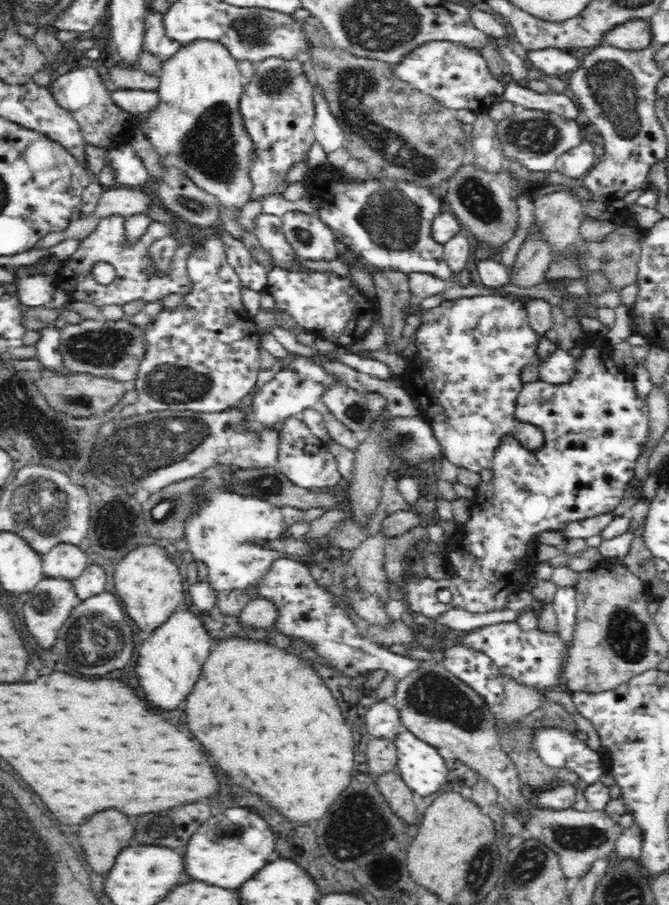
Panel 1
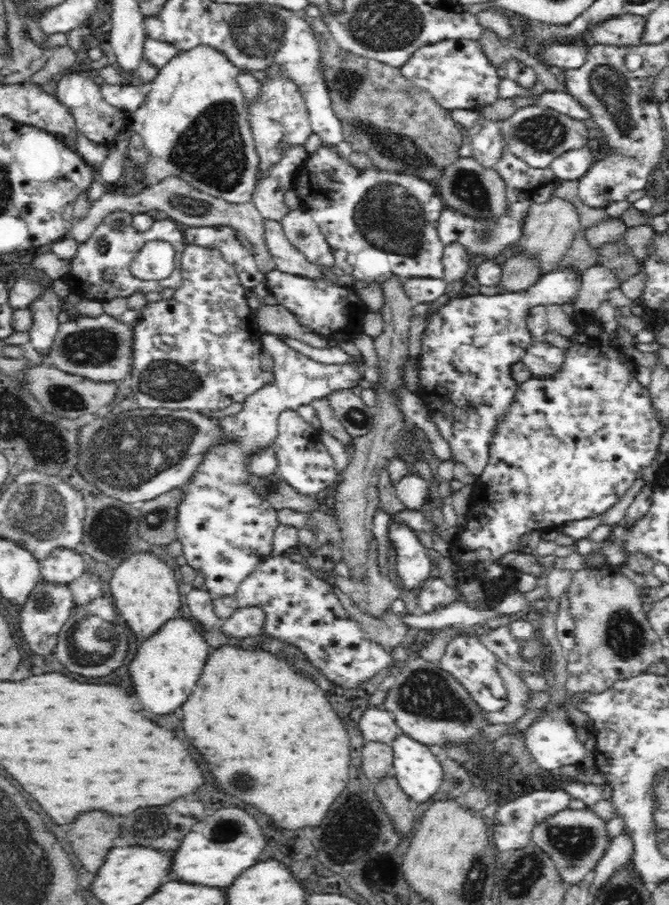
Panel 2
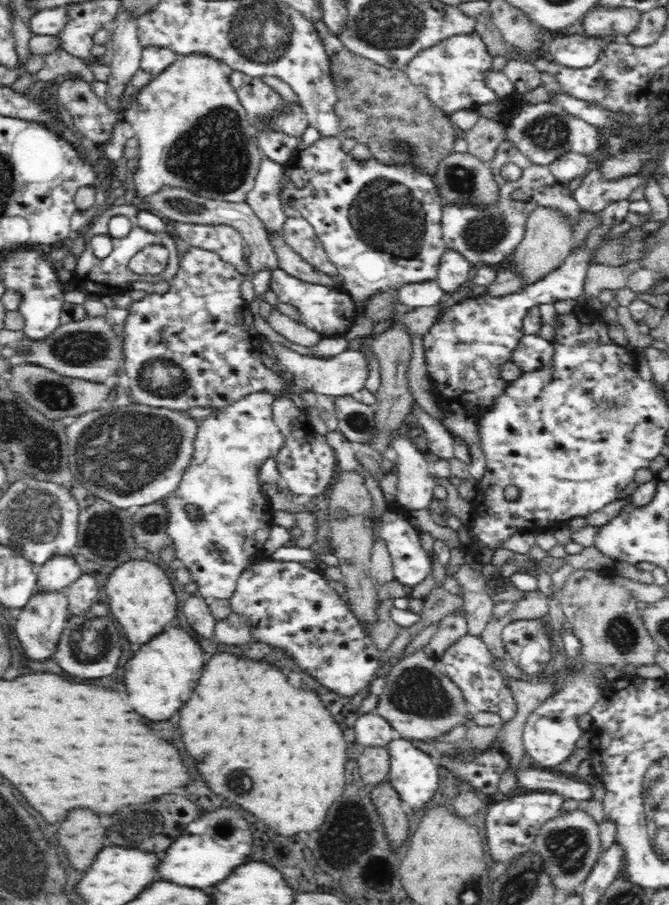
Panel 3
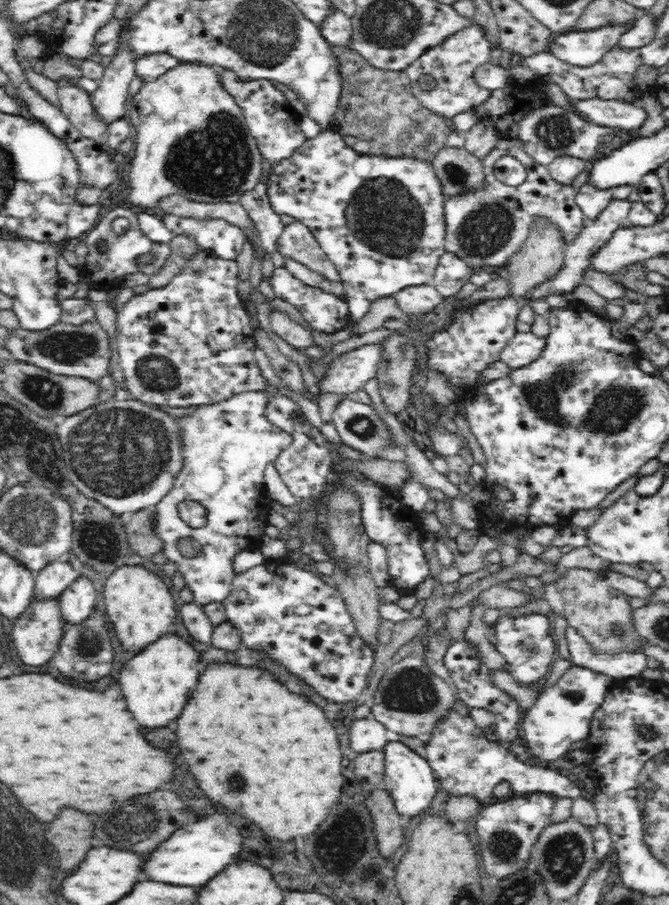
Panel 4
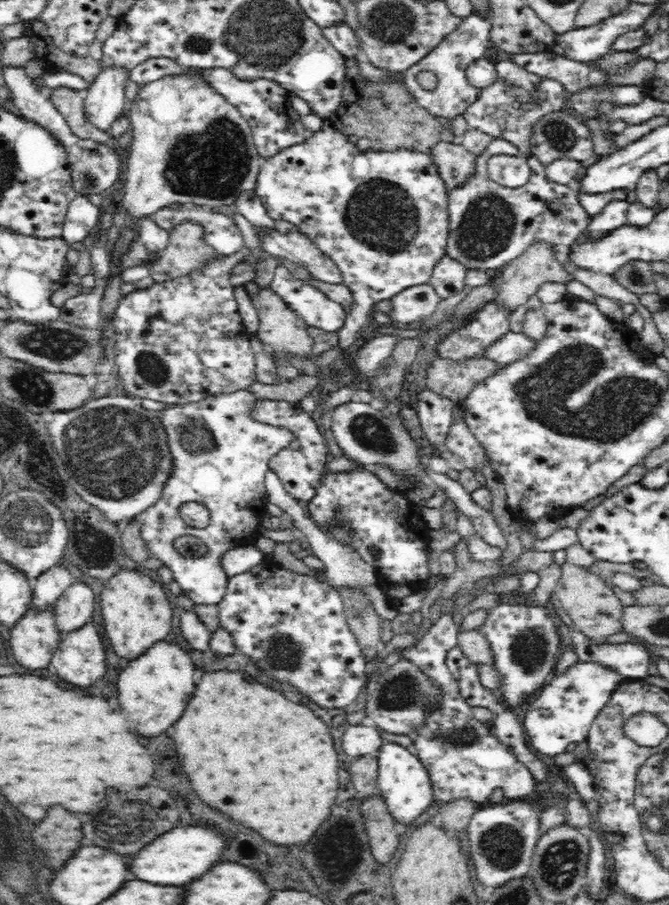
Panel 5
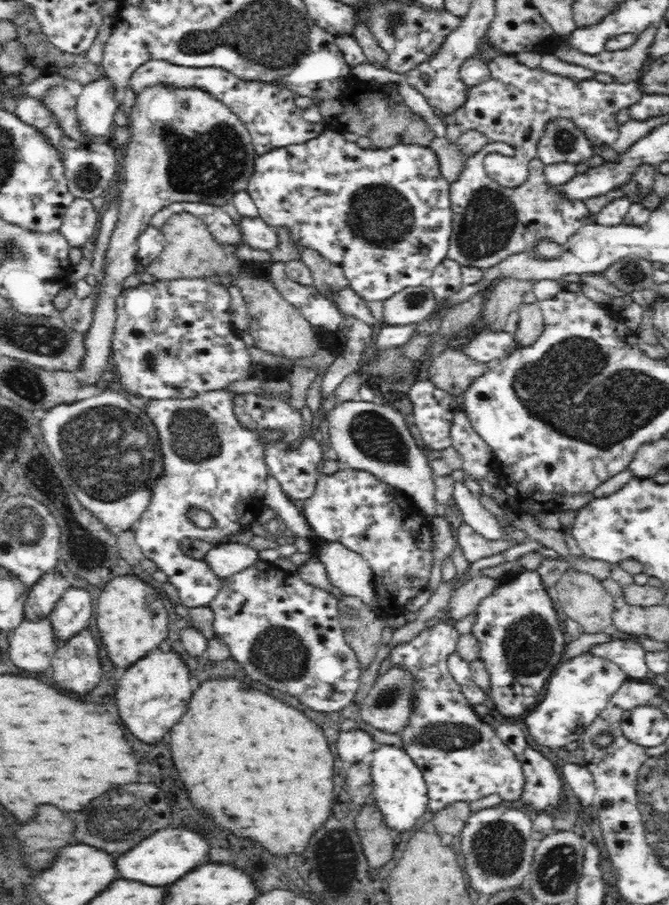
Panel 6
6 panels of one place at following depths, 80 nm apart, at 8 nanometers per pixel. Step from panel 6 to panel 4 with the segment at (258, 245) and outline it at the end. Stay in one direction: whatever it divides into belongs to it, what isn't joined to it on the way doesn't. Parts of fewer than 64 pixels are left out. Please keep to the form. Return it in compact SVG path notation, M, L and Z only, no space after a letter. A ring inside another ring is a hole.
M295 220L286 224L278 236L277 251L281 256L290 256L314 269L314 272L332 280L340 281L337 268L330 262L320 243L314 238L309 226Z

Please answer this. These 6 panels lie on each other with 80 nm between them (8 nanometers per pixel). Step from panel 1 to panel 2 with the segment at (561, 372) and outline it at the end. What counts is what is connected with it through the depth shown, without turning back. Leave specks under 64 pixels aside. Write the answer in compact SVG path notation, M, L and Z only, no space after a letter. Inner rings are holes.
M534 342L526 352L522 362L530 368L535 378L554 378L565 368L564 350L546 342Z

